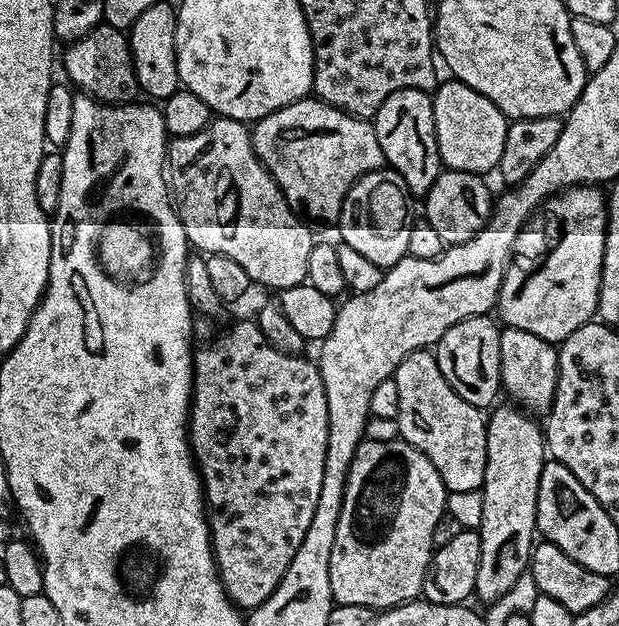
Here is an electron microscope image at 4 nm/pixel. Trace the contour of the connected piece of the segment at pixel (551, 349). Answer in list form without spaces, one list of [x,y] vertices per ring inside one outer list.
[[[507,327],[500,330],[500,383],[503,392],[508,393],[507,400],[513,406],[519,407],[529,415],[544,415],[552,407],[552,400],[556,394],[558,383],[558,359],[560,358],[557,346],[546,339],[538,339],[538,335],[530,335],[530,331],[518,331]]]

